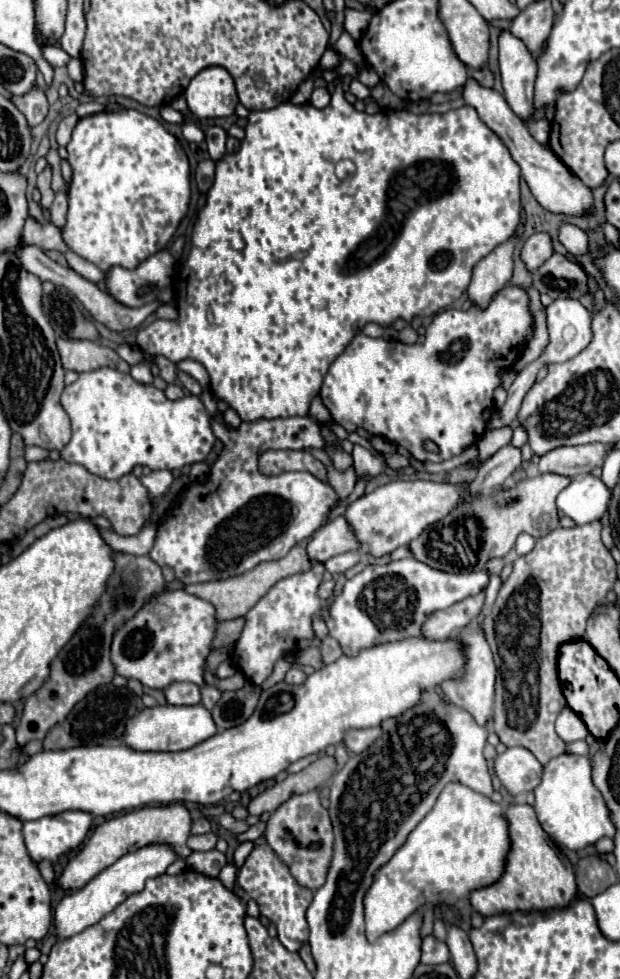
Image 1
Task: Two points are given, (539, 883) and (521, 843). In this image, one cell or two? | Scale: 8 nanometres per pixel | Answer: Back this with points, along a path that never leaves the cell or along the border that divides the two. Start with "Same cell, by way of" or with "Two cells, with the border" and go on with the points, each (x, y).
Same cell, by way of (526, 875), (531, 862)

